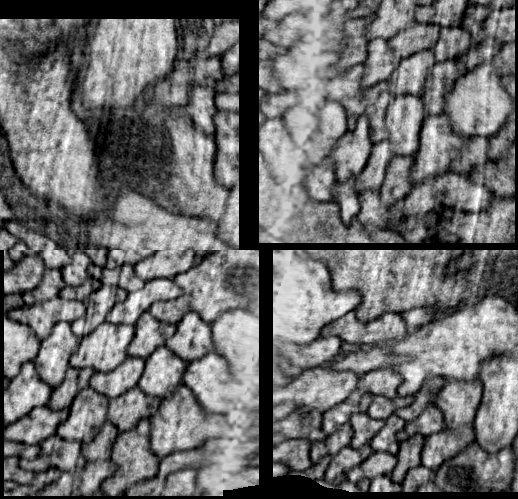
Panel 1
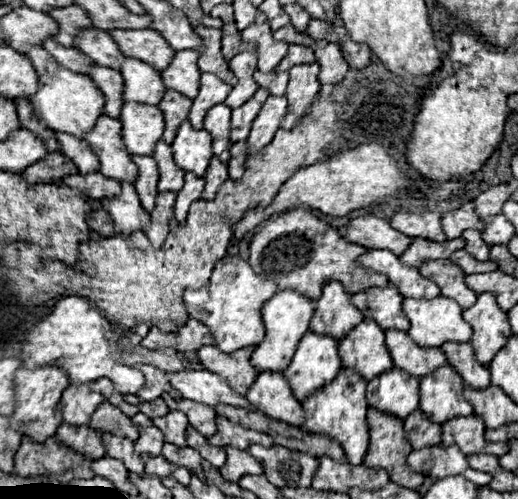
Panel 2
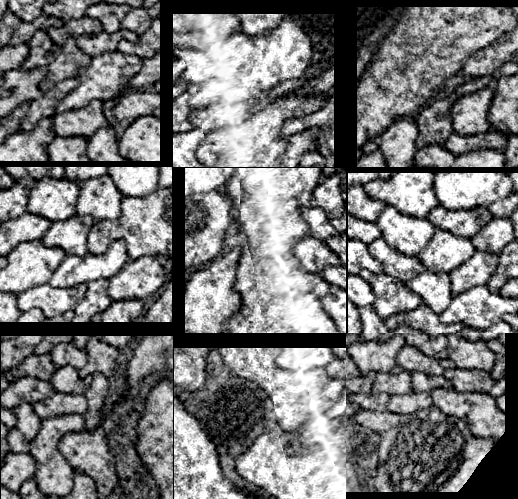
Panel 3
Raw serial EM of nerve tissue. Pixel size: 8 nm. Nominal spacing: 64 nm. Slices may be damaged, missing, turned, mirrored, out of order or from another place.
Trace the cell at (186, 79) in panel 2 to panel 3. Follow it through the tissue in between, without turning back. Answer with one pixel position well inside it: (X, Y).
(433, 288)

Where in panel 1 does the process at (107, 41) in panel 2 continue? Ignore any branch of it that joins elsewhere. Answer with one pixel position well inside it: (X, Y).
(453, 44)

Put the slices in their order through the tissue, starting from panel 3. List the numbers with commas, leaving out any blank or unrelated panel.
3, 1, 2

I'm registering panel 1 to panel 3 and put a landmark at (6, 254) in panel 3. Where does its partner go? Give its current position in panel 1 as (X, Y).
(96, 373)

